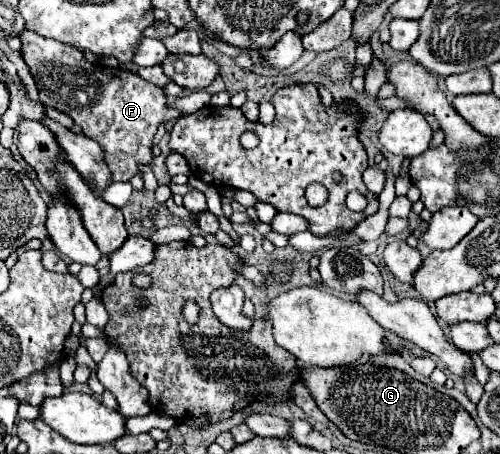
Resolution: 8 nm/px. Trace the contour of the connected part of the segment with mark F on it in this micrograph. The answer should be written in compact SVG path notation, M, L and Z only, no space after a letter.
M24 30L22 56L26 58L40 90L40 102L72 116L82 132L96 140L104 150L112 182L128 182L140 174L140 164L152 162L152 138L162 122L177 120L182 114L166 107L164 88L142 80L124 68L106 68L86 60L86 56L68 44L36 36Z

